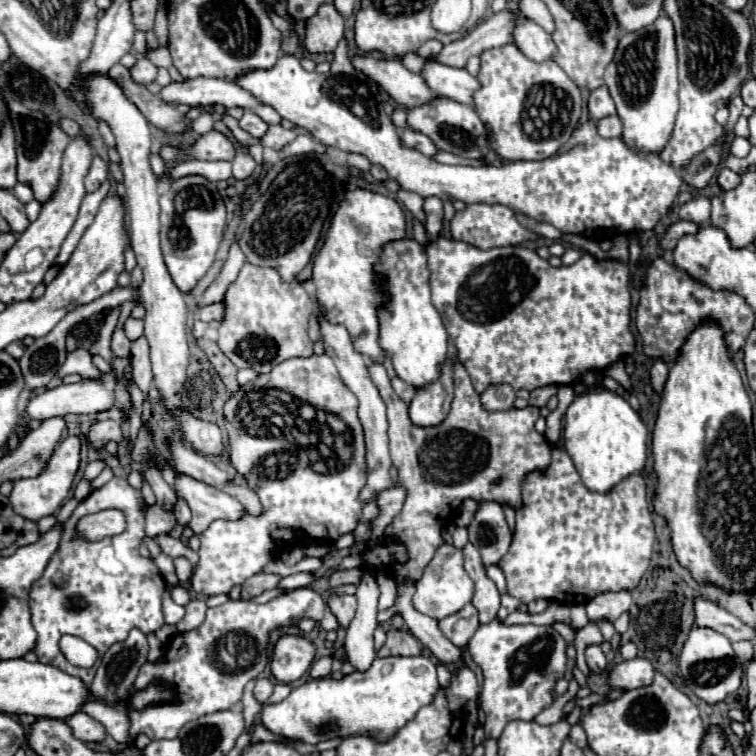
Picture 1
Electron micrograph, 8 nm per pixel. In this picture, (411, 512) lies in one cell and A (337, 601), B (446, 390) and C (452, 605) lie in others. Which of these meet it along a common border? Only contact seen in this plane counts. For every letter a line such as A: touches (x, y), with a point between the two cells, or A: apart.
A: apart
B: touches (448, 410)
C: touches (428, 562)

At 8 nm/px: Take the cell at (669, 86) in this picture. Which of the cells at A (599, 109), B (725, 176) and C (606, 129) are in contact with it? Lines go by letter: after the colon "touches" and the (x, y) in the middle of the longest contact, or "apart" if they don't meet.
A: touches (611, 97)
B: apart
C: touches (622, 124)

